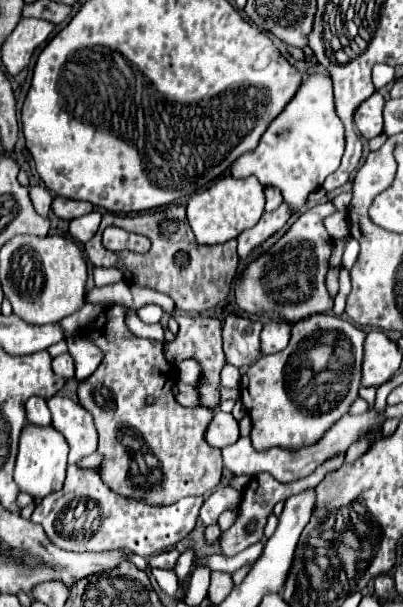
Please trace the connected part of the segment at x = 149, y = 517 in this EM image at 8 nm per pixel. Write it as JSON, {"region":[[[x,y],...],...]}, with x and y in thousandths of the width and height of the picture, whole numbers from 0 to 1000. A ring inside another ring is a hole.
{"region":[[[169,764],[169,784],[164,784],[154,807],[114,817],[99,830],[89,830],[74,857],[99,863],[114,873],[119,886],[144,903],[159,903],[159,906],[258,909],[258,906],[313,903],[342,916],[367,919],[372,913],[417,906],[417,900],[432,900],[437,893],[447,893],[481,873],[501,827],[506,827],[506,820],[452,820],[447,827],[437,827],[427,834],[392,834],[392,830],[372,830],[362,824],[313,820],[313,817],[278,811],[258,797],[258,791],[248,784],[248,771],[199,771],[189,764]],[[189,820],[223,820],[223,824],[233,824],[233,830],[248,840],[248,867],[243,867],[243,873],[233,873],[223,880],[223,886],[218,883],[203,886],[203,880],[159,883],[154,870],[139,867],[139,857],[154,847],[154,840]]]}

